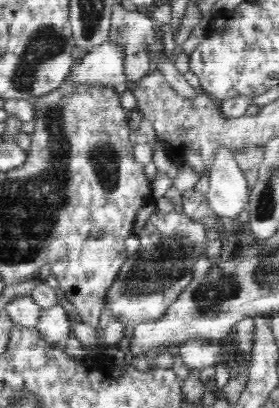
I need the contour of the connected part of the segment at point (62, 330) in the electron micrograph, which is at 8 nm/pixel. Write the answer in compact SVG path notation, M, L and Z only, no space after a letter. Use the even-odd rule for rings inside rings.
M59 304L44 309L36 328L41 332L45 341L55 343L64 342L73 333L71 331L73 319Z

